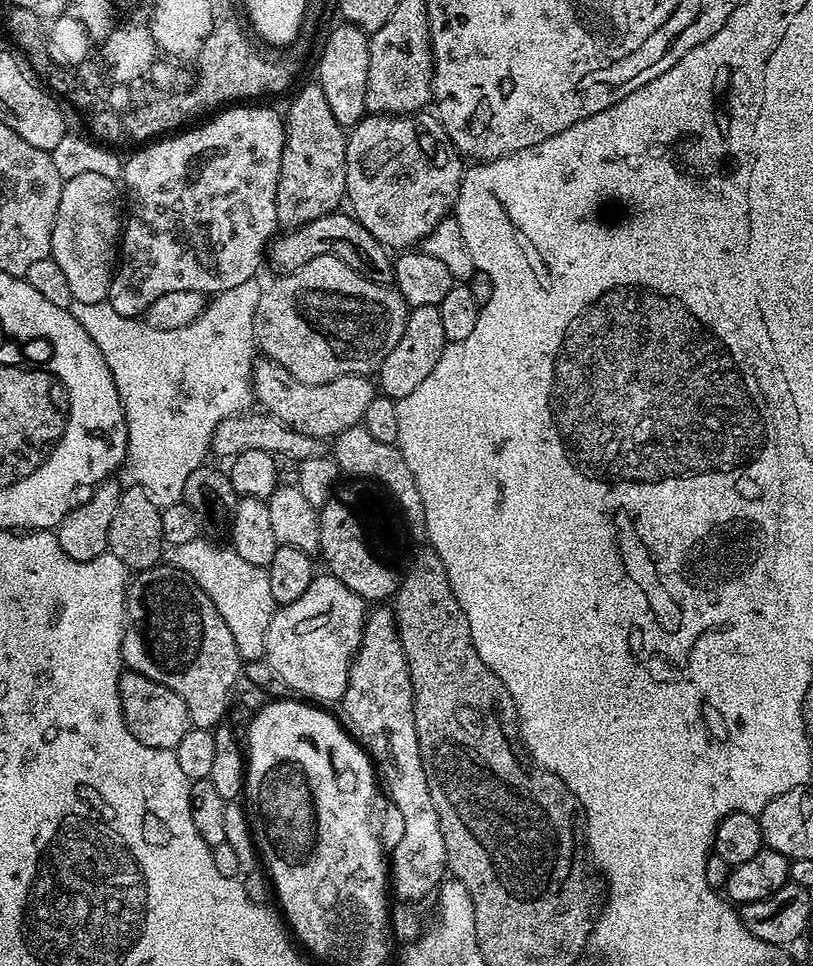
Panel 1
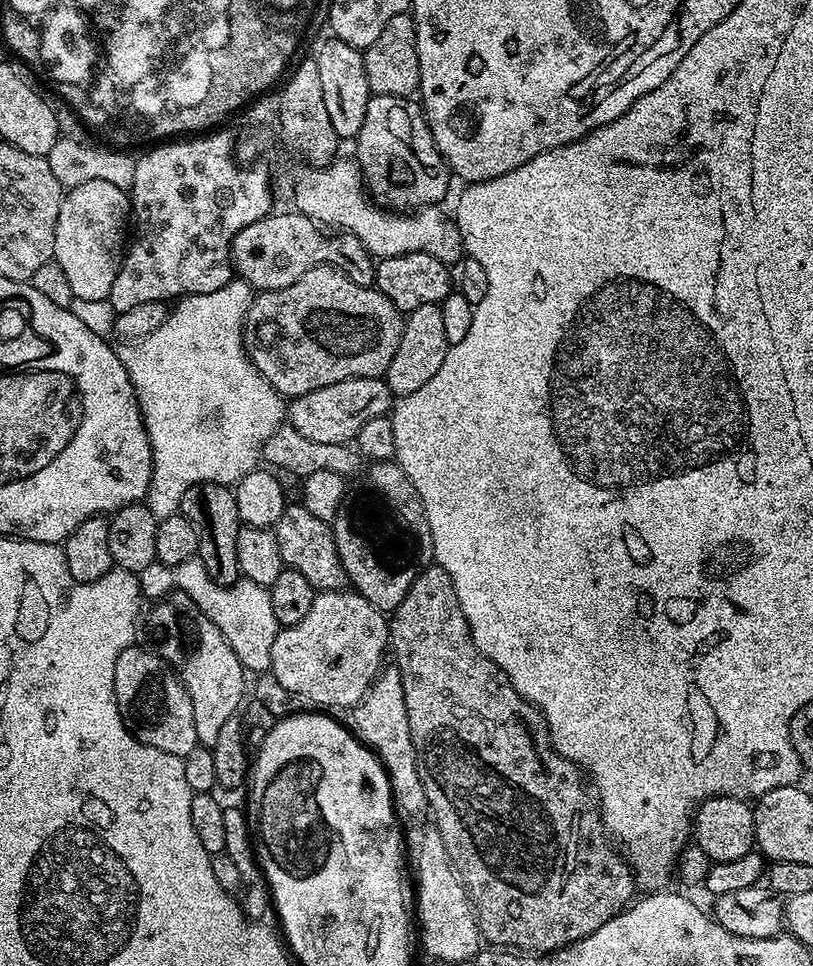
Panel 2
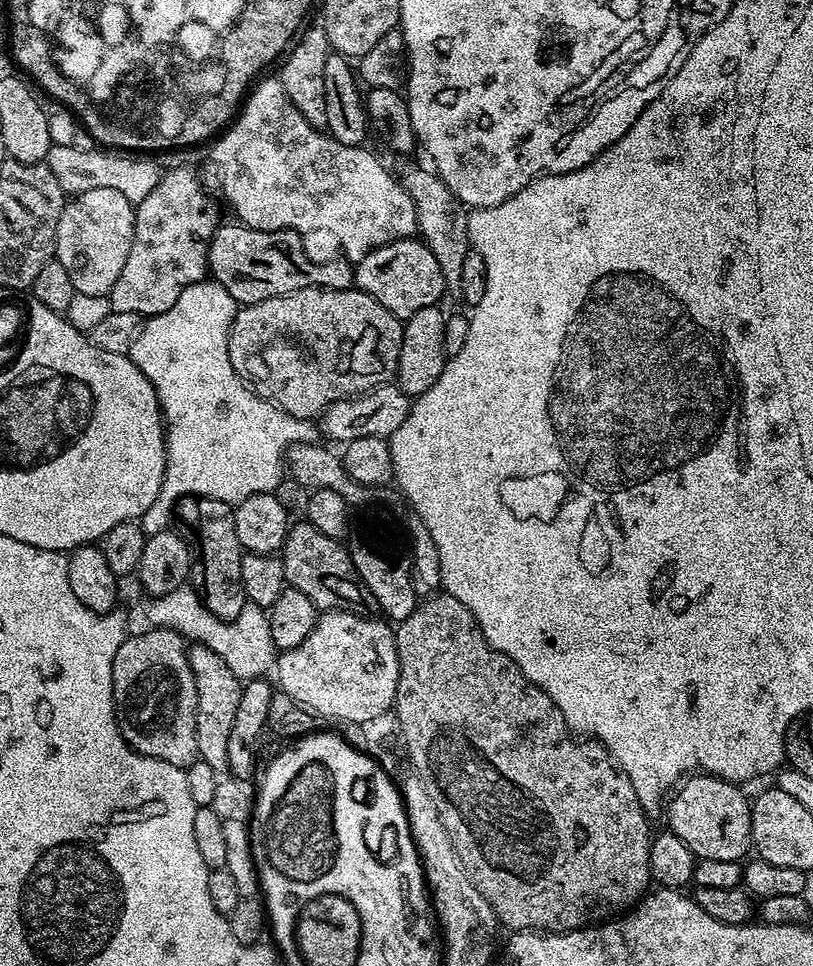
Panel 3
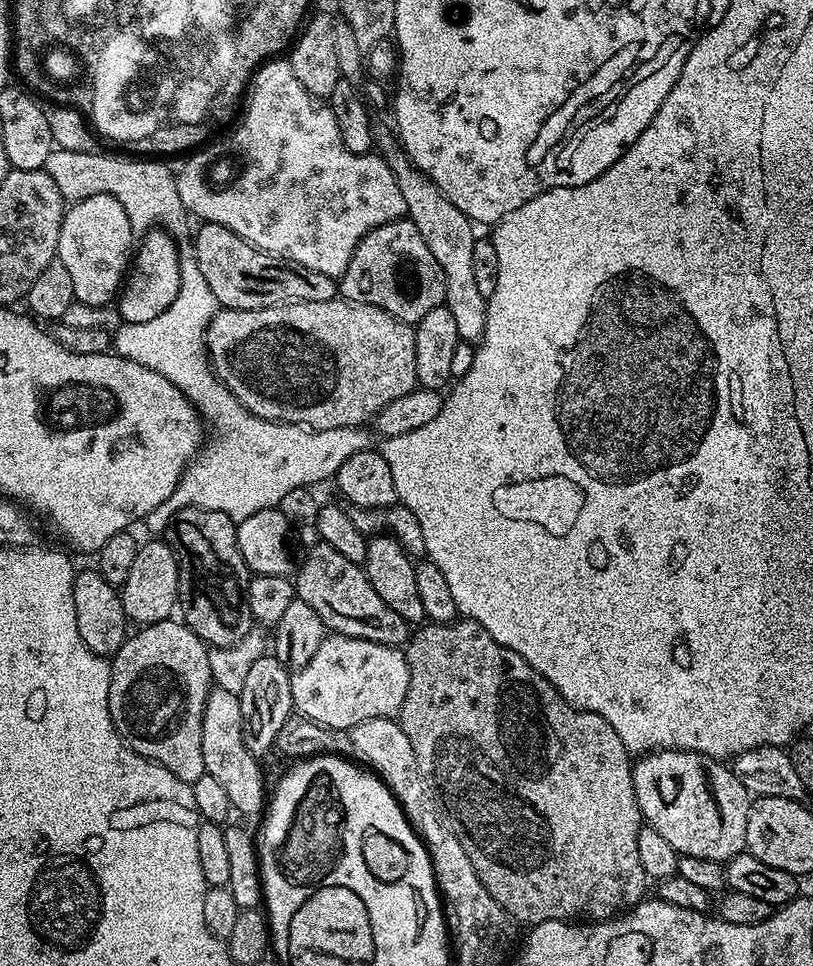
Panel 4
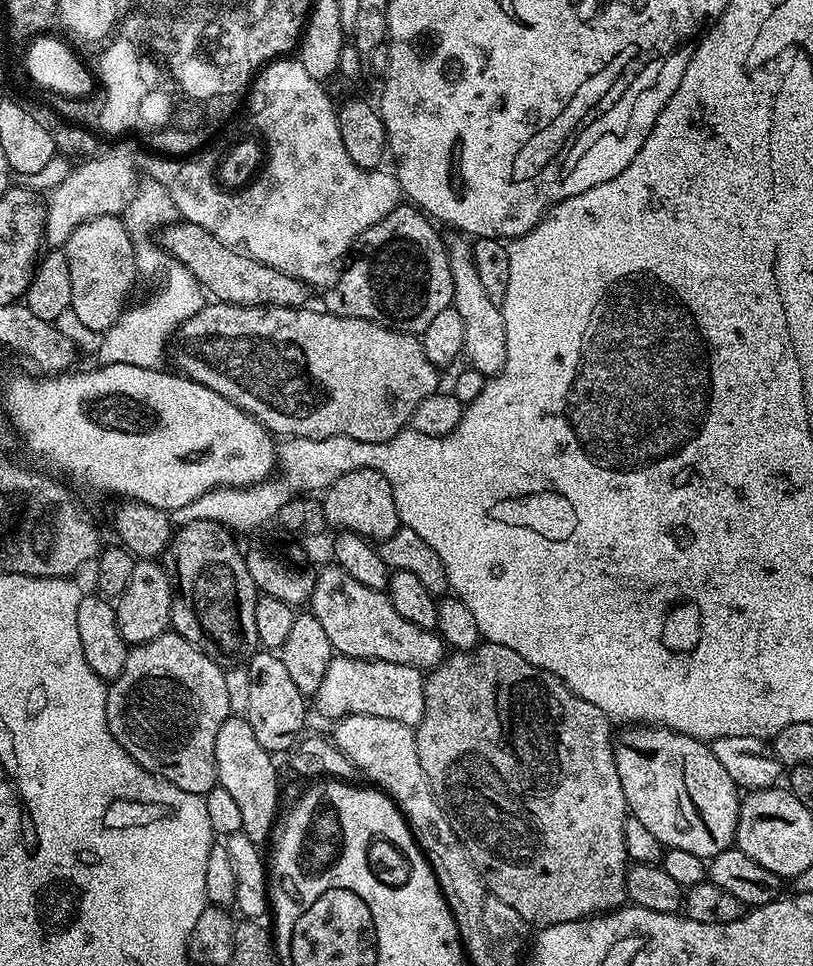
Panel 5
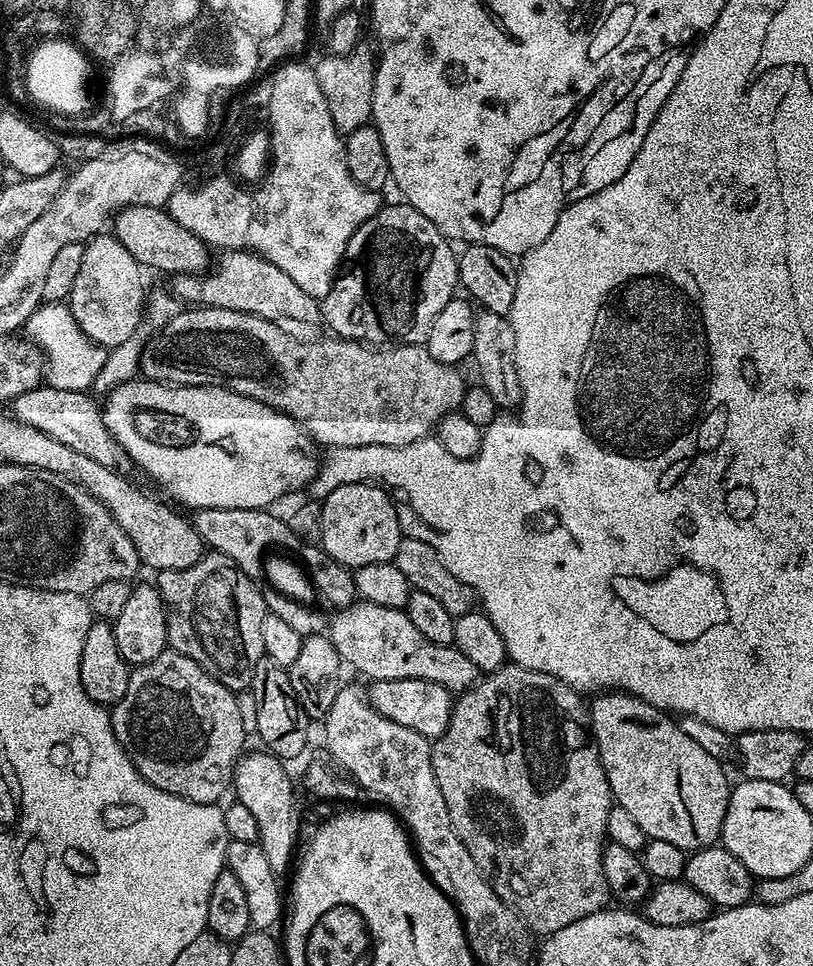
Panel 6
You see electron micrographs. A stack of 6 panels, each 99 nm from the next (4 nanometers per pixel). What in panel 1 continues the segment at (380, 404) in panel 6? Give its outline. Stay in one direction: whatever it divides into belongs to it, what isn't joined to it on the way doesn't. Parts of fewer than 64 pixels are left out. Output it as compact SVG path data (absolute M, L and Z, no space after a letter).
M333 256L310 258L306 266L298 266L298 270L275 278L269 288L267 285L261 291L254 310L255 347L259 351L261 348L267 359L281 364L298 382L325 384L339 376L379 373L386 354L398 346L398 338L402 338L402 330L406 330L410 309L395 287L370 282L358 274L358 270Z

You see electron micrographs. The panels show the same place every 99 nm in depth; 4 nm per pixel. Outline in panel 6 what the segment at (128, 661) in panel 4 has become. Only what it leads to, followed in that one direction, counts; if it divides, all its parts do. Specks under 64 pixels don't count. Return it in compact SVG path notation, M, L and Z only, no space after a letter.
M166 650L162 654L158 654L158 658L133 667L128 678L126 694L122 694L122 698L116 704L111 705L110 715L112 717L112 733L116 735L122 750L126 750L130 762L134 762L134 766L142 774L142 778L146 778L151 784L158 786L158 790L166 790L178 798L186 798L192 804L214 804L223 801L224 791L229 791L232 783L232 773L236 771L236 762L245 751L246 737L242 730L242 718L238 715L236 692L222 686L222 682L218 682L210 674L206 674L206 670L202 670L202 666L198 666L198 662L177 652Z

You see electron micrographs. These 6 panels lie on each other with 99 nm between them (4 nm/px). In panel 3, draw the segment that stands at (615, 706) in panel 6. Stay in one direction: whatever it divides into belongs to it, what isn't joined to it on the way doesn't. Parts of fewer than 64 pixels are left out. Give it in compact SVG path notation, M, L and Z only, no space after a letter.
M692 774L671 793L667 827L701 860L743 861L752 848L752 805L739 783Z

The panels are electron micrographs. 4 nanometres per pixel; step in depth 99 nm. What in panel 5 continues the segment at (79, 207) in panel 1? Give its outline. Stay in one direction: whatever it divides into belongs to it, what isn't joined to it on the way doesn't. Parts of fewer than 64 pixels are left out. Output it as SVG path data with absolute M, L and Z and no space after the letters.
M99 216L82 222L70 234L62 250L70 262L70 290L72 291L72 310L78 314L84 326L92 334L102 334L126 310L128 295L136 284L136 264L138 268L138 248L132 239L129 225L120 216Z

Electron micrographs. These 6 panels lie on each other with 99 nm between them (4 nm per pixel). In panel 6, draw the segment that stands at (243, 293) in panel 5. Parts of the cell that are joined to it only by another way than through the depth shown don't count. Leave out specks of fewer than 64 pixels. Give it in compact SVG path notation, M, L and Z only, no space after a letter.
M134 206L121 208L110 224L111 231L122 246L145 269L153 268L156 272L172 272L182 276L203 274L209 271L209 245L200 240L186 226L178 226L172 215L163 207Z

